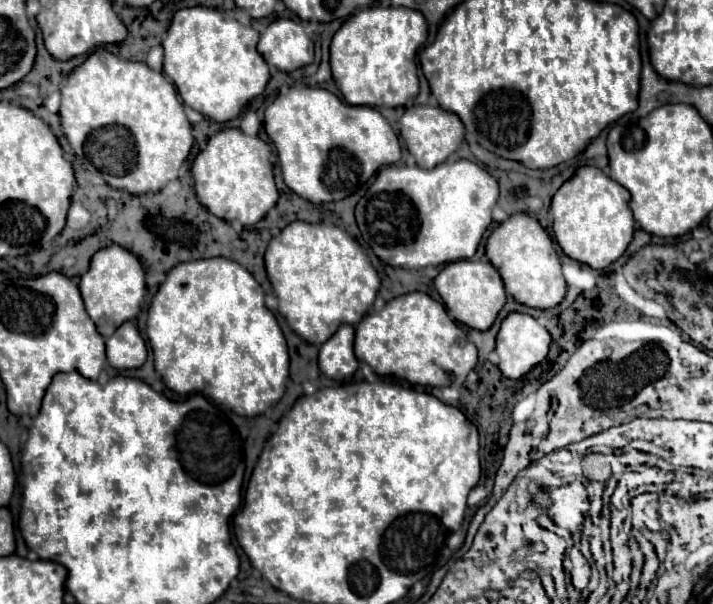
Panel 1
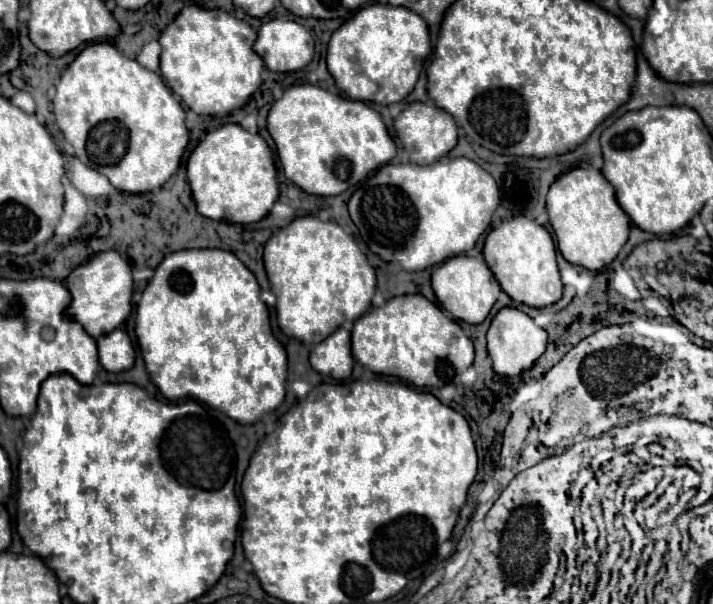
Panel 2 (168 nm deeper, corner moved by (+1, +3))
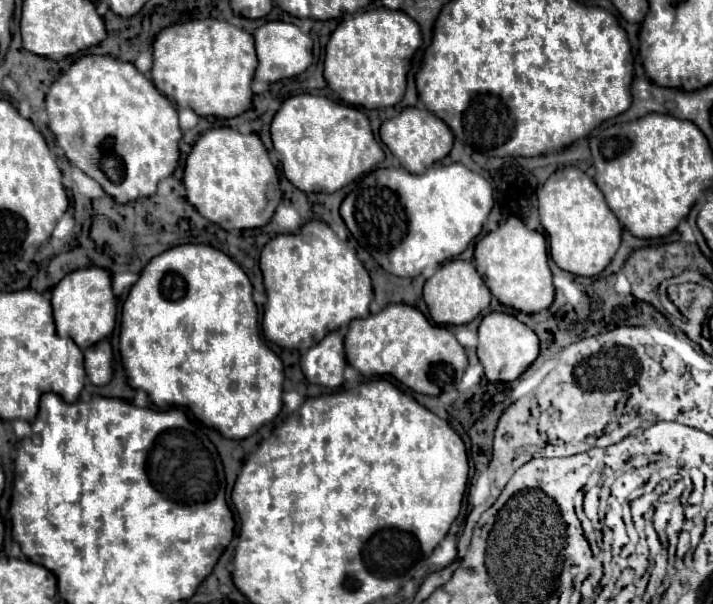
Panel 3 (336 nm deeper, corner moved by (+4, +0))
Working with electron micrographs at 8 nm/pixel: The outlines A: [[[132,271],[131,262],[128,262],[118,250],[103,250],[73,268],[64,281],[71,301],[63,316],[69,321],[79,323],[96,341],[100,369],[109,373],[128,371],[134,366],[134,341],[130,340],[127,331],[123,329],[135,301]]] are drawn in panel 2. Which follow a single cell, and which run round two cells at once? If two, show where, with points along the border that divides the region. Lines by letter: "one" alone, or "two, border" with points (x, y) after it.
A: two, border (122, 327), (117, 327), (105, 334), (101, 334), (95, 340)

